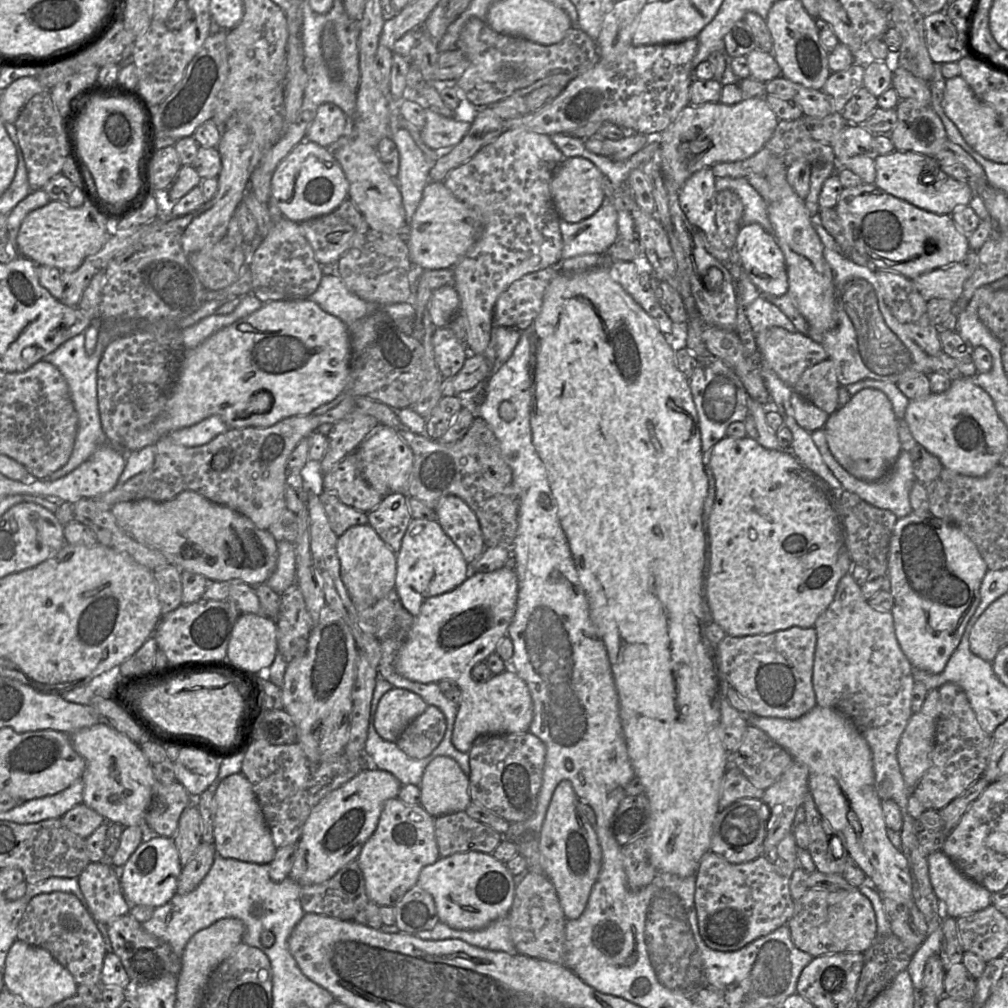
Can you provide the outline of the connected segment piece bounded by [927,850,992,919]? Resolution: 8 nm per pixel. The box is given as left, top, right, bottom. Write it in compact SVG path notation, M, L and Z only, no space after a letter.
M942 850L929 854L927 864L943 916L957 919L992 904L992 893L965 876Z

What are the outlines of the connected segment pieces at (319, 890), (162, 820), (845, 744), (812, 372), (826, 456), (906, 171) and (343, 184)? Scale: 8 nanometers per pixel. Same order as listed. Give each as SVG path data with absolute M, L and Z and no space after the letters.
M357 859L345 865L323 883L302 886L299 897L301 908L305 914L314 913L342 921L355 922L376 930L383 925L380 907L372 902L366 894L364 877Z
M157 782L144 815L144 824L149 834L173 838L183 811L192 803L192 797L182 784Z
M816 705L798 719L752 716L747 721L747 726L754 726L764 731L774 742L788 751L794 761L807 769L809 792L819 813L833 830L843 837L849 856L865 872L868 881L880 895L895 901L913 900L912 876L908 861L902 851L894 847L887 835L882 800L874 787L870 747L852 721L832 708Z
M827 358L807 368L793 391L830 415L838 409L840 386L834 363Z
M823 428L814 431L813 433L811 433L811 436L825 464L828 466L831 473L839 480L842 487L846 491L857 494L864 501L875 507L890 510L896 515L898 519L903 518L912 513L909 494L916 479L913 473L910 451L900 451L899 456L895 461L891 471L884 478L875 482L865 482L856 479L838 464L831 451L829 450L826 435Z
M894 150L889 154L875 155L874 160L876 169L874 184L886 193L925 211L951 215L960 207L968 206L975 195L970 183L955 180L947 175L935 156Z
M304 138L274 170L271 192L280 212L286 218L301 223L335 210L348 198L348 181L329 148Z

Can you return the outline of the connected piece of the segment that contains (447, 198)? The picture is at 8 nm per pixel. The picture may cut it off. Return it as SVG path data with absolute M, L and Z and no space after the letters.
M429 181L412 217L406 238L412 263L423 270L453 268L480 237L482 219L471 206L457 199L442 181Z

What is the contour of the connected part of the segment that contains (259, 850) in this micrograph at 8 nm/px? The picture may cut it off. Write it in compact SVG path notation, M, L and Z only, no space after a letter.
M241 772L229 775L219 783L214 799L213 844L216 855L248 863L270 864L277 848L249 780Z

